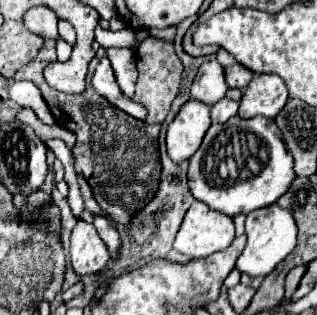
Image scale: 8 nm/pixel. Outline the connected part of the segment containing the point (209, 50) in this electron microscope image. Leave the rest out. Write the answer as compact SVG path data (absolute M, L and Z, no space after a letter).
M188 30L188 32L184 34L182 46L184 46L184 50L186 50L190 56L206 56L206 54L214 54L214 52L220 50L218 46L202 46L202 48L194 46L194 44L192 44L192 30Z

